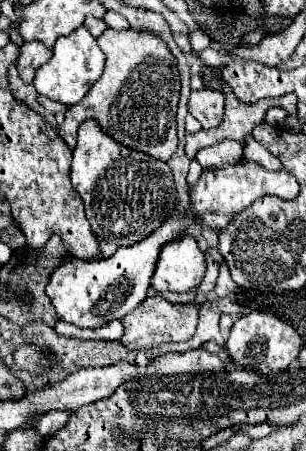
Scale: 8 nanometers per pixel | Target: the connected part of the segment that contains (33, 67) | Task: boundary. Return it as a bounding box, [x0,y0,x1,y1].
[16,42,52,82]

